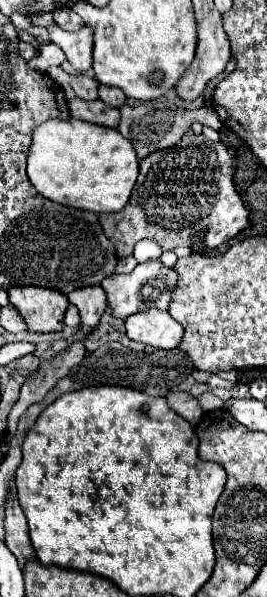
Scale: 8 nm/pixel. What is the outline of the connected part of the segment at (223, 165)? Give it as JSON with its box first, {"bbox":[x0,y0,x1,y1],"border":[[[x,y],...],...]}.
{"bbox":[100,132,248,258],"border":[[[188,132],[178,144],[148,154],[140,160],[140,176],[132,190],[130,202],[116,214],[102,214],[100,226],[120,258],[130,256],[136,242],[144,238],[158,242],[164,252],[178,246],[194,248],[196,238],[200,238],[206,248],[218,248],[248,226],[248,208],[232,182],[232,156],[228,148],[222,142],[210,142],[202,134],[194,136],[194,132]]]}

